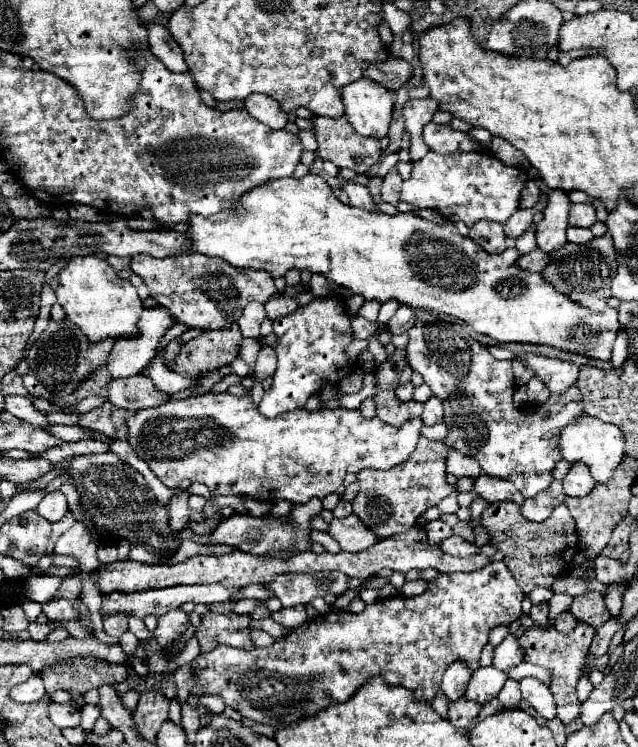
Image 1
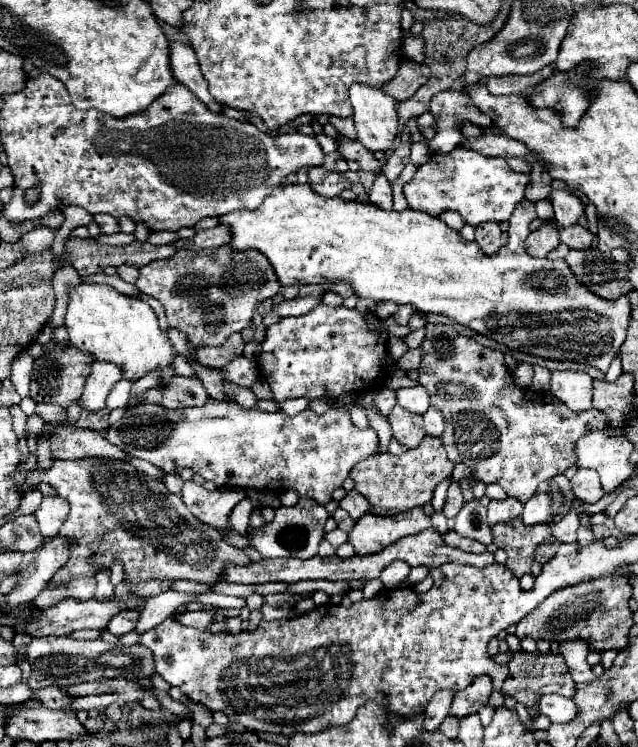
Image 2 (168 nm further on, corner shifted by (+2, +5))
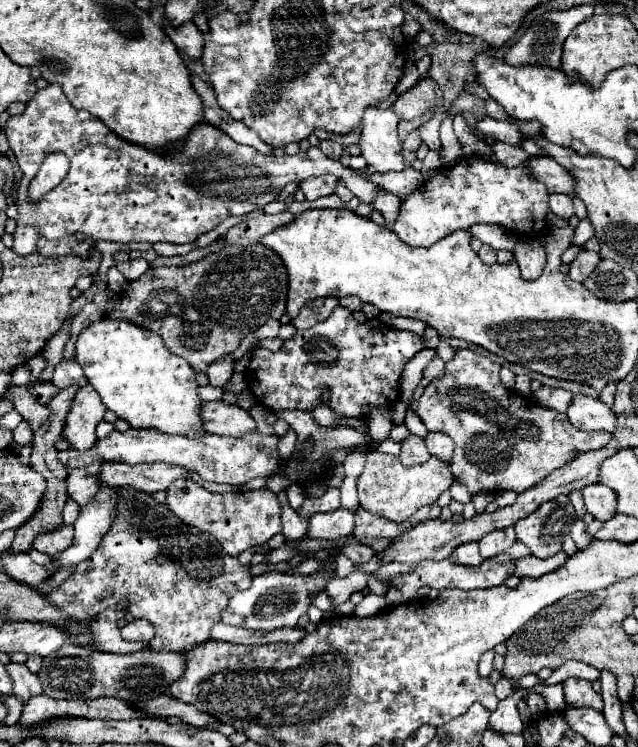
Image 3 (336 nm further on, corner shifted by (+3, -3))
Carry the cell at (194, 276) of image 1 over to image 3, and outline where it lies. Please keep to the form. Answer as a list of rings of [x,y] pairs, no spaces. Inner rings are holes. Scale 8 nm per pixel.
[[[262,243],[246,247],[226,245],[220,253],[212,253],[184,267],[150,267],[140,279],[128,285],[124,297],[116,299],[106,317],[126,319],[134,325],[146,327],[148,331],[160,335],[170,353],[184,357],[194,371],[206,371],[210,363],[232,355],[248,333],[256,331],[268,319],[280,319],[286,311],[286,297],[286,267],[278,253],[272,253],[272,249]]]

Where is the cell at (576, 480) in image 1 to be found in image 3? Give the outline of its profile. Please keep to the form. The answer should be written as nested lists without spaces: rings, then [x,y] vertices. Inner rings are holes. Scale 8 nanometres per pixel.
[[[602,483],[588,485],[588,489],[582,489],[582,495],[584,495],[586,509],[594,519],[608,521],[618,513],[616,511],[616,499],[618,497],[610,487],[606,487]]]

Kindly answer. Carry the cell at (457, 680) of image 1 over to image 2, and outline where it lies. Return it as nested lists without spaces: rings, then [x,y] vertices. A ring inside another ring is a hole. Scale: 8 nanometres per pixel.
[[[441,689],[433,695],[429,705],[425,707],[425,723],[423,723],[425,729],[437,729],[441,725],[443,717],[451,709],[451,701],[453,701],[453,691],[449,689]]]

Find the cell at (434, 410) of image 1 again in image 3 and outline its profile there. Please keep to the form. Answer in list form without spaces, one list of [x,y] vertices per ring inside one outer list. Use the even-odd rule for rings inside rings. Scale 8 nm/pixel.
[[[428,433],[426,447],[428,447],[430,455],[438,457],[442,463],[446,463],[446,465],[452,463],[454,445],[452,445],[452,439],[450,437],[444,437],[444,433]]]

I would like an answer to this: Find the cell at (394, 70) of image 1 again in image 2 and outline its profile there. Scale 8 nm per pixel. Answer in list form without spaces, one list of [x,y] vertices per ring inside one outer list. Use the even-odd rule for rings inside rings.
[[[403,59],[397,69],[397,75],[393,77],[393,81],[385,83],[383,91],[395,97],[397,101],[403,101],[411,97],[423,83],[427,83],[427,79],[429,79],[429,69],[423,63]]]

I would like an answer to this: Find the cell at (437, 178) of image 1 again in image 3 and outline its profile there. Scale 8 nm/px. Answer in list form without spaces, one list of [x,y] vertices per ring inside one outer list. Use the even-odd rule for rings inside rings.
[[[462,157],[458,165],[454,167],[442,167],[434,179],[426,181],[420,189],[416,189],[410,197],[402,201],[400,215],[392,227],[392,231],[410,247],[430,247],[436,241],[448,237],[450,233],[462,229],[468,231],[476,223],[490,223],[490,225],[500,225],[506,231],[514,233],[518,239],[528,237],[532,239],[542,239],[546,231],[546,215],[550,213],[548,209],[548,189],[544,183],[536,181],[528,169],[514,167],[508,169],[500,163],[492,163],[490,159],[484,157]]]

